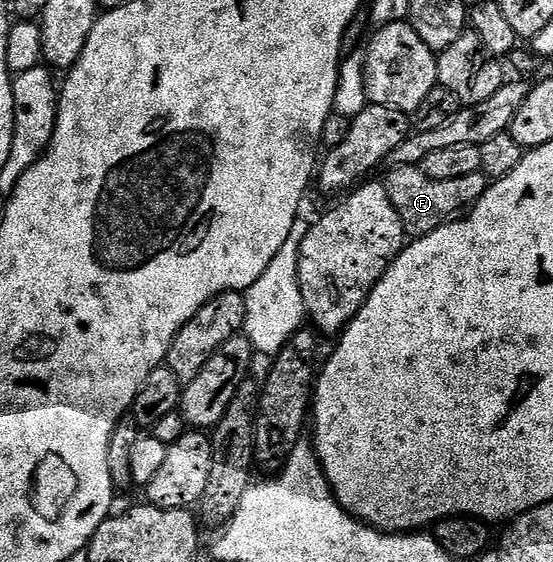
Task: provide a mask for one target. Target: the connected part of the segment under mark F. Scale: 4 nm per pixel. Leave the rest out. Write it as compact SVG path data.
M399 165L388 171L390 173L383 177L385 190L403 223L406 234L413 239L425 237L454 215L460 214L466 207L472 206L485 194L487 188L487 178L482 172L463 175L459 179L440 181L431 179L416 165Z

